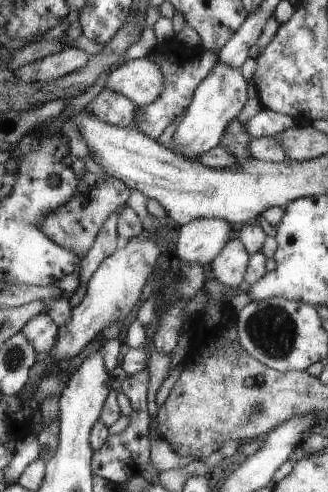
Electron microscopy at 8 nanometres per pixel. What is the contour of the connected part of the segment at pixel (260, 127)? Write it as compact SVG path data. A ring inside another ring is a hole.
M262 106L250 120L243 125L252 139L258 137L274 137L275 134L289 129L297 122L290 115L283 115Z

